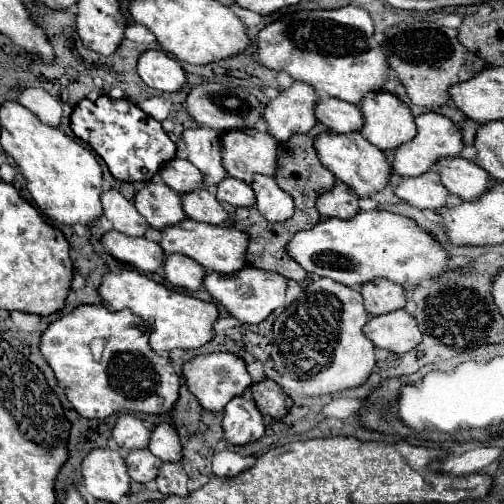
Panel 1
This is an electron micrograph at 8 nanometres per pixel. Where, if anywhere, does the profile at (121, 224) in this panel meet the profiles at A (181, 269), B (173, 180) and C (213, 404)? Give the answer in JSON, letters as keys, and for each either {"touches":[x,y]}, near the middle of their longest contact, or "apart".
{"A":"apart","B":"apart","C":"apart"}

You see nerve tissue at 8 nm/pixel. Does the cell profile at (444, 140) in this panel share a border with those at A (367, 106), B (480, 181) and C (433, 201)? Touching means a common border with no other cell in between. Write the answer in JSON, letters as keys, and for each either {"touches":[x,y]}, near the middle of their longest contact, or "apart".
{"A":{"touches":[410,138]},"B":{"touches":[446,158]},"C":{"touches":[419,175]}}

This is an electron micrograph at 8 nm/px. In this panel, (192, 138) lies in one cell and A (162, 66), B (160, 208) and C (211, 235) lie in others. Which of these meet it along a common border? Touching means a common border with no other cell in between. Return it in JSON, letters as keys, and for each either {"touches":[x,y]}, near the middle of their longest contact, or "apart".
{"A":"apart","B":"apart","C":"apart"}

